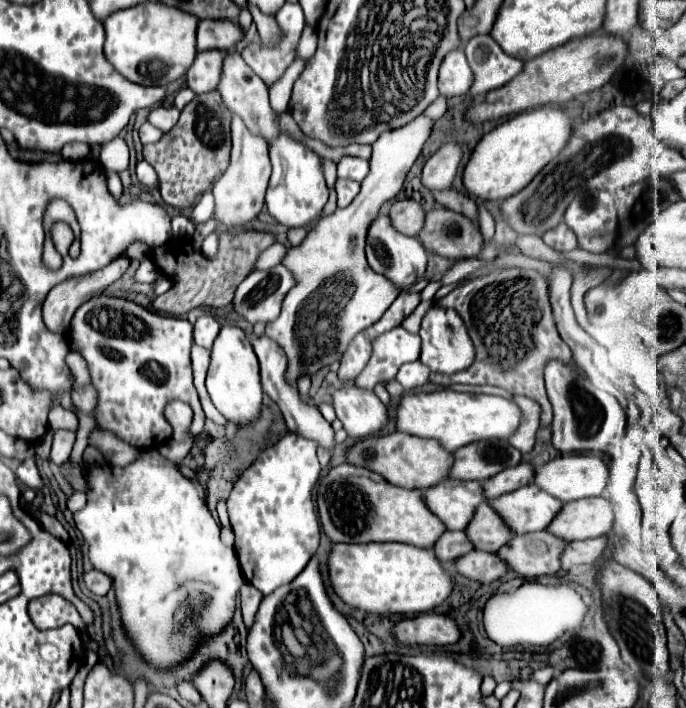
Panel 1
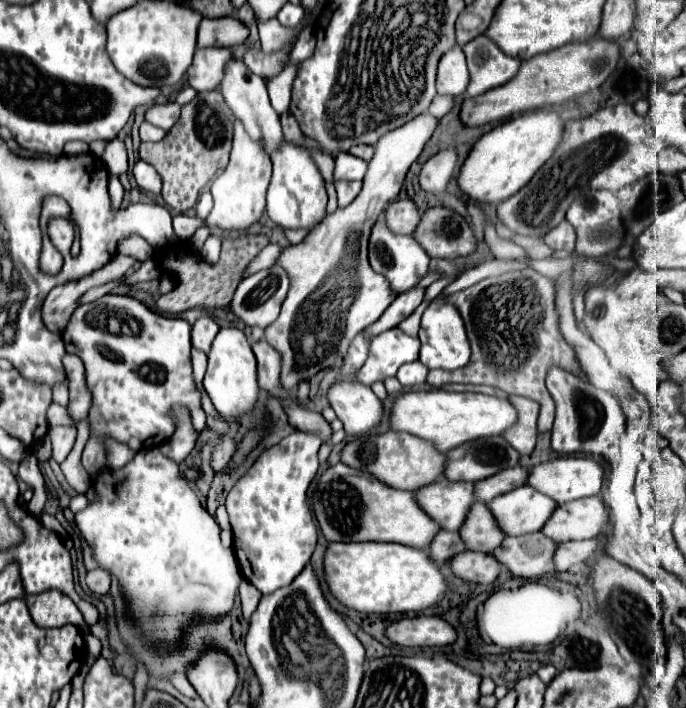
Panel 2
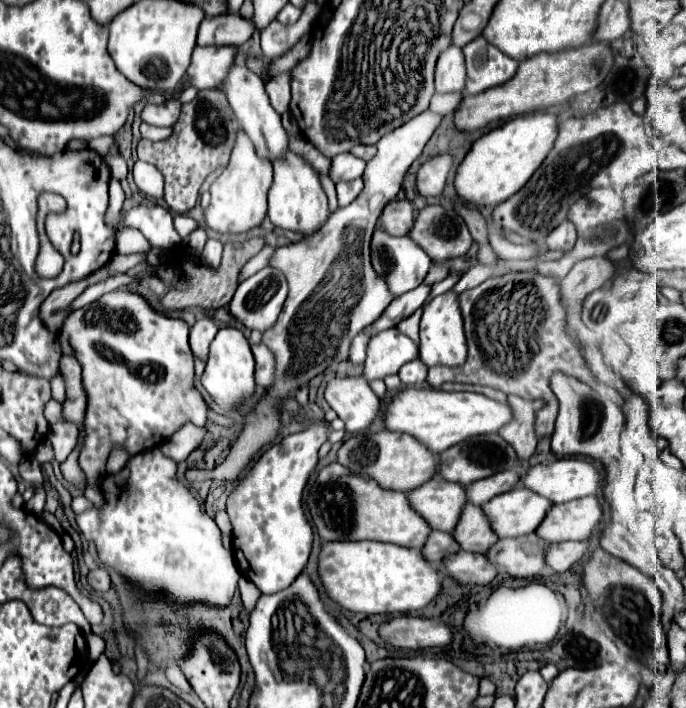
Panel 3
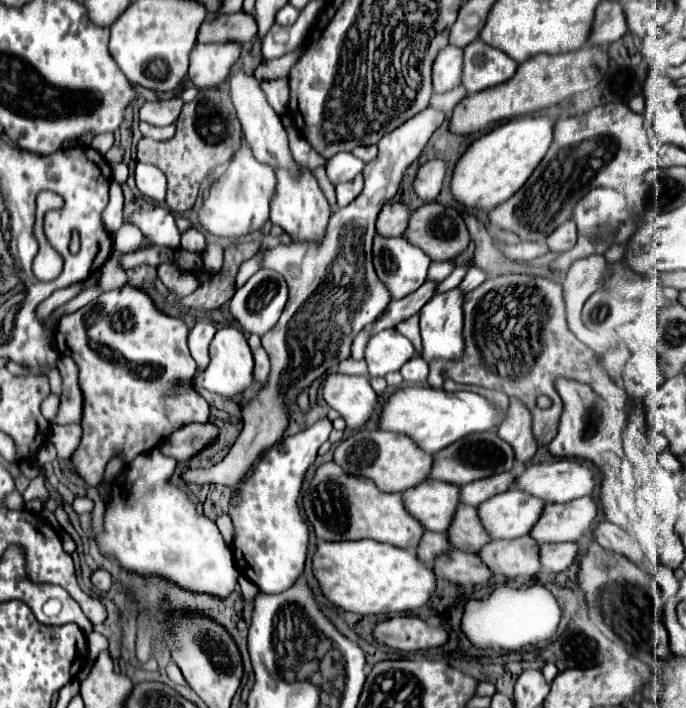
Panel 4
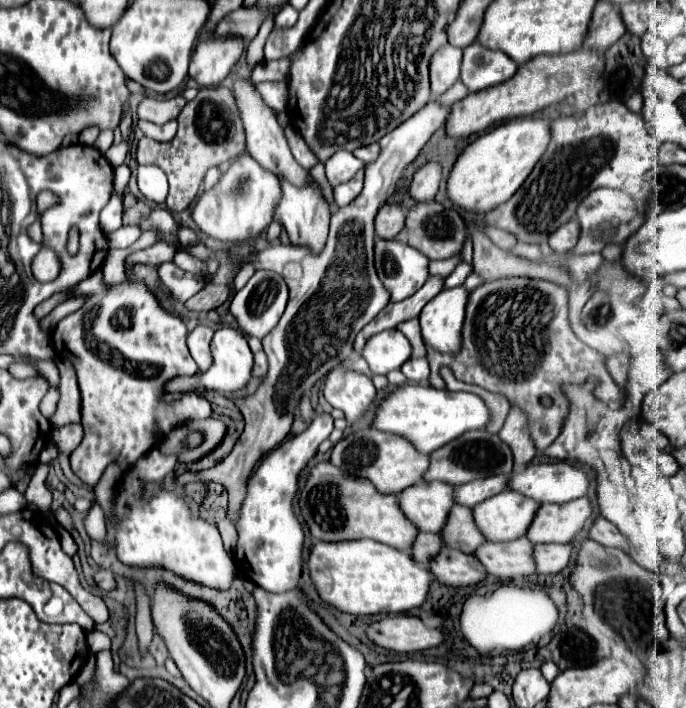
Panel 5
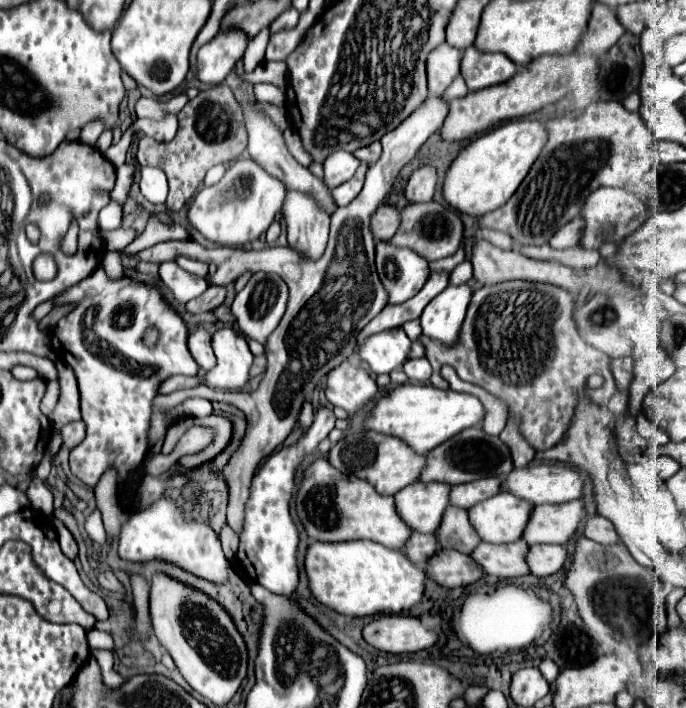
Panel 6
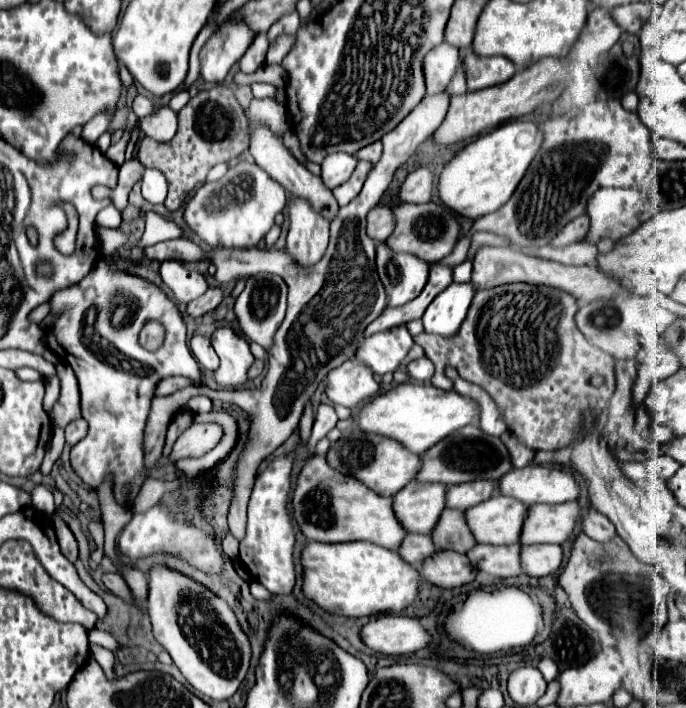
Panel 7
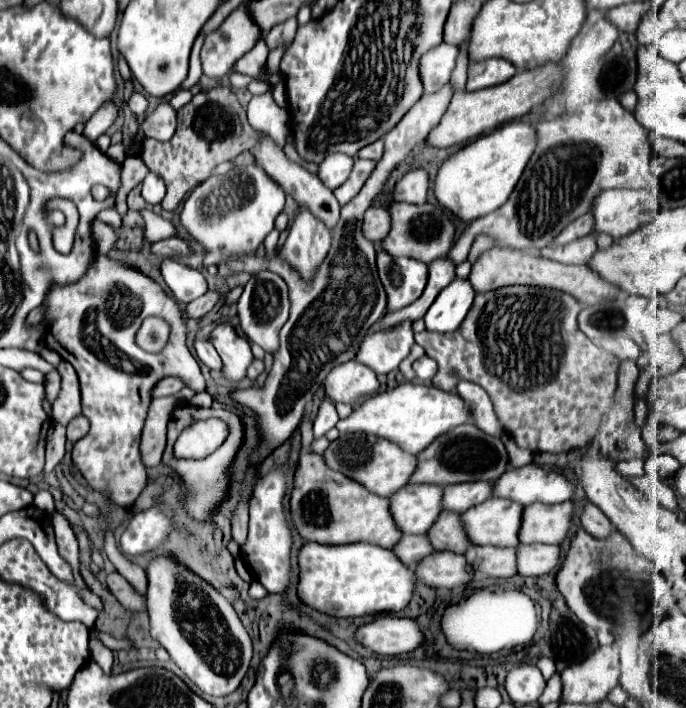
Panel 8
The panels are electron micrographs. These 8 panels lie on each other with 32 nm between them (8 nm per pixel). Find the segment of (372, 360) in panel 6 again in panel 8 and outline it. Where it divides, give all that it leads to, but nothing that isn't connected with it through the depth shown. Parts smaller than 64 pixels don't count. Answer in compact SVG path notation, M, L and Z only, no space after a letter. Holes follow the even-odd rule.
M404 322L390 330L368 334L360 344L356 360L372 368L376 374L388 374L396 370L414 344L414 334L410 324L412 322Z

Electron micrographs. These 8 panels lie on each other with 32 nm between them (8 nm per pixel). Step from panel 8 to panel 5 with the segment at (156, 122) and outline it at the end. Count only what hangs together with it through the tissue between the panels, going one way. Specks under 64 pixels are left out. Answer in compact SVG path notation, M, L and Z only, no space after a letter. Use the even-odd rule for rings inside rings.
M140 120L138 122L138 128L144 132L144 136L148 138L154 138L158 142L168 142L174 138L176 134L176 120L168 122L168 124L162 124L162 126L156 126L156 124L150 124L146 120Z

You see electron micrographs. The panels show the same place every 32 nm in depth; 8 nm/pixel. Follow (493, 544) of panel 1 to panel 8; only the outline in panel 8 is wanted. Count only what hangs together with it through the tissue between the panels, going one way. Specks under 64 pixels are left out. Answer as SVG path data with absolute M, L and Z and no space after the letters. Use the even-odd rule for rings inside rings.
M450 510L440 512L436 524L428 532L428 538L432 538L432 546L436 550L452 550L456 554L464 554L472 546L460 514Z

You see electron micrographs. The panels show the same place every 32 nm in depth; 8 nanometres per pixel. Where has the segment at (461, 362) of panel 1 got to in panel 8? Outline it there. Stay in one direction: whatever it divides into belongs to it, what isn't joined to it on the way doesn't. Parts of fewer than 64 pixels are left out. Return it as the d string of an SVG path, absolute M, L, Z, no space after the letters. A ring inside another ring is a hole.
M452 280L432 302L424 316L426 330L430 332L454 332L466 318L474 300L474 288L468 280Z

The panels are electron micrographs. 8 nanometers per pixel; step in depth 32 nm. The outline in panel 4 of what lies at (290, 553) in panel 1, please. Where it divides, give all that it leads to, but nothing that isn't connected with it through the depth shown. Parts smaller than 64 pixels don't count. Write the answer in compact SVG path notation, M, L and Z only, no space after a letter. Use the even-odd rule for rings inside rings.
M328 418L318 420L308 430L294 436L286 436L282 442L264 452L262 460L240 484L236 496L230 498L228 516L232 518L236 538L232 552L242 576L252 580L260 592L276 594L290 588L304 570L310 528L298 508L300 490L308 468L314 464L318 448L328 440L332 422Z

